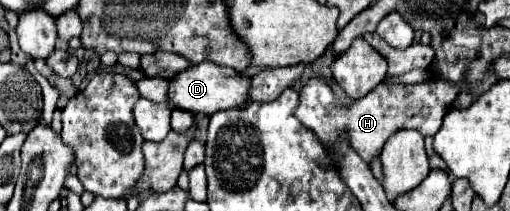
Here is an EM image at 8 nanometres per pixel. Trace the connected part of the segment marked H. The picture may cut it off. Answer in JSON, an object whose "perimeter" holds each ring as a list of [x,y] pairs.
{"perimeter":[[[311,78],[299,88],[299,106],[297,106],[297,118],[303,126],[307,126],[323,148],[327,150],[329,158],[333,158],[333,164],[339,168],[337,156],[337,140],[345,136],[351,144],[351,148],[361,154],[361,158],[371,164],[375,156],[381,154],[383,144],[387,138],[401,130],[401,128],[417,128],[423,132],[423,136],[435,136],[437,130],[443,124],[445,114],[449,108],[453,108],[455,98],[459,96],[459,86],[455,82],[447,82],[445,78],[429,78],[423,84],[379,84],[371,94],[367,94],[361,100],[353,100],[351,104],[343,104],[335,98],[331,86],[321,78]]]}

